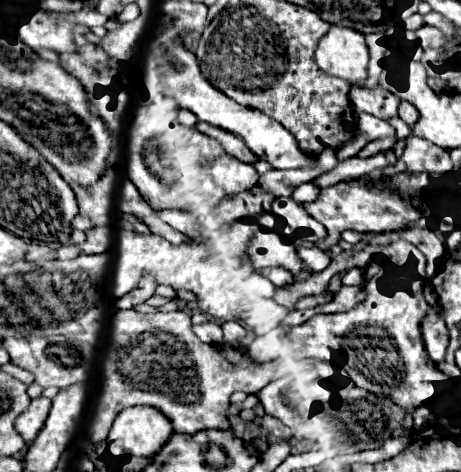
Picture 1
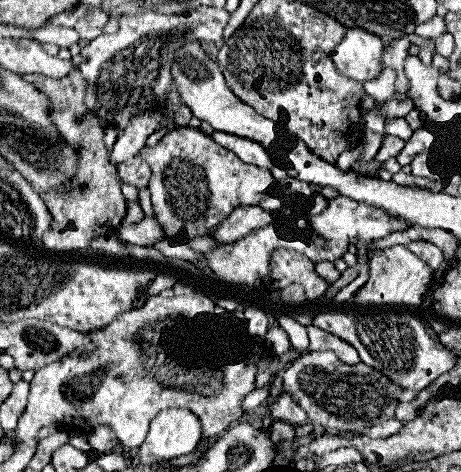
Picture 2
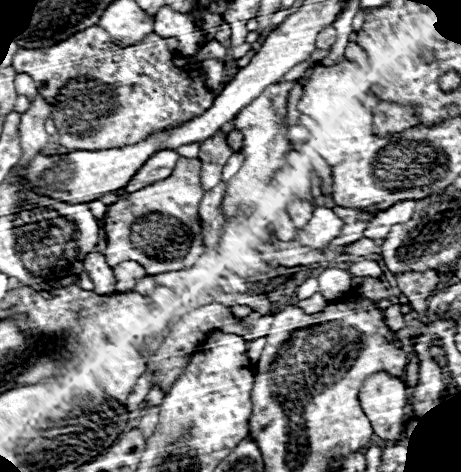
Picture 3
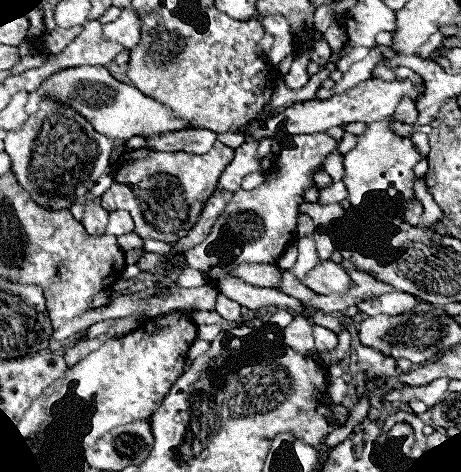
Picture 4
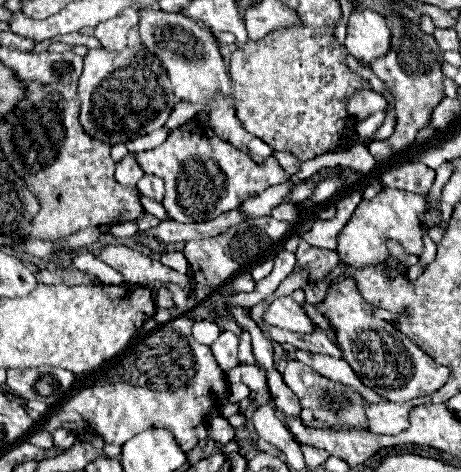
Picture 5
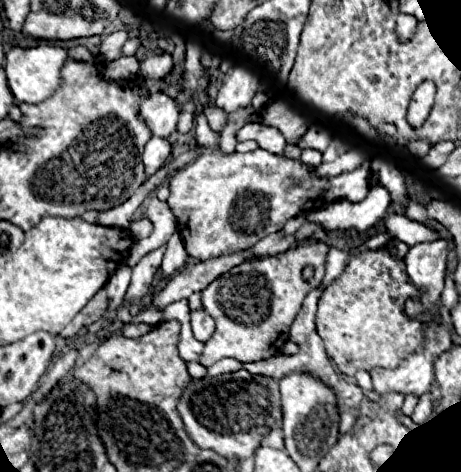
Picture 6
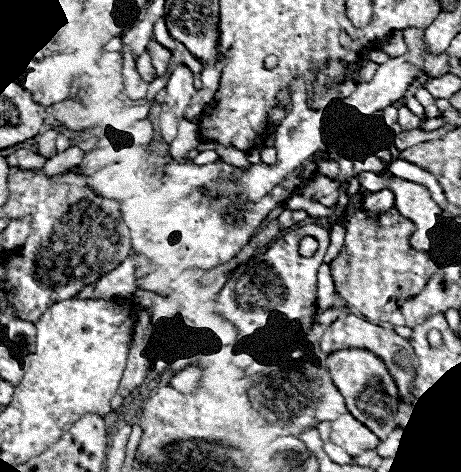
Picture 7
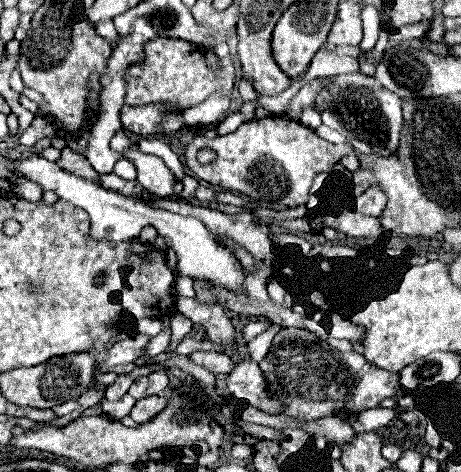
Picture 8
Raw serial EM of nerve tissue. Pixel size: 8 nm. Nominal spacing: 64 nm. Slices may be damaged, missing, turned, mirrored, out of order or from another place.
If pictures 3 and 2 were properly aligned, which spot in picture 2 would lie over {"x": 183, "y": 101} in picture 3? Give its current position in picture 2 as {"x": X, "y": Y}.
{"x": 316, "y": 138}

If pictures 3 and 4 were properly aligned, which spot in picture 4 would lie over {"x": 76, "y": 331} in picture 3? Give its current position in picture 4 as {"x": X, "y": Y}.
{"x": 41, "y": 241}

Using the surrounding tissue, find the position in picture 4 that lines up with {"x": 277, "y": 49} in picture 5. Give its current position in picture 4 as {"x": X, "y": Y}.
{"x": 163, "y": 45}

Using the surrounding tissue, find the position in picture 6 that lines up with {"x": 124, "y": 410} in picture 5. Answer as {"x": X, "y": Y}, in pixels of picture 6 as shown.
{"x": 47, "y": 131}

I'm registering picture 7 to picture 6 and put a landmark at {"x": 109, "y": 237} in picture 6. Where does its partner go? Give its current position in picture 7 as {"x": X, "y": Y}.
{"x": 121, "y": 301}

